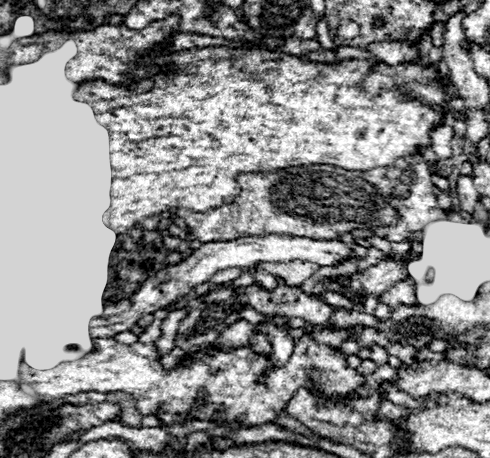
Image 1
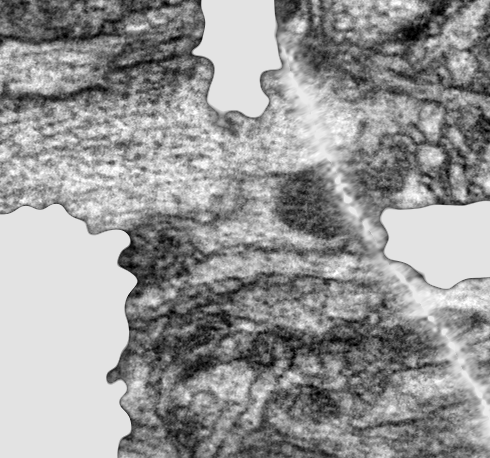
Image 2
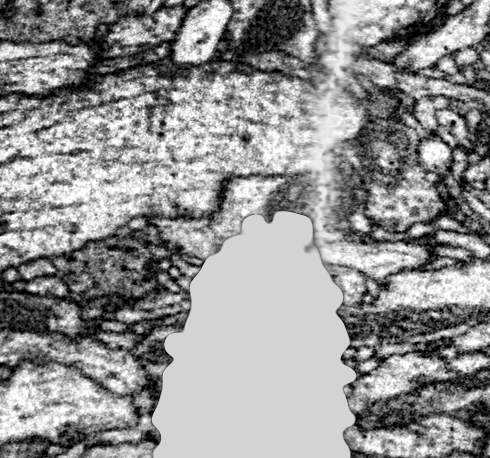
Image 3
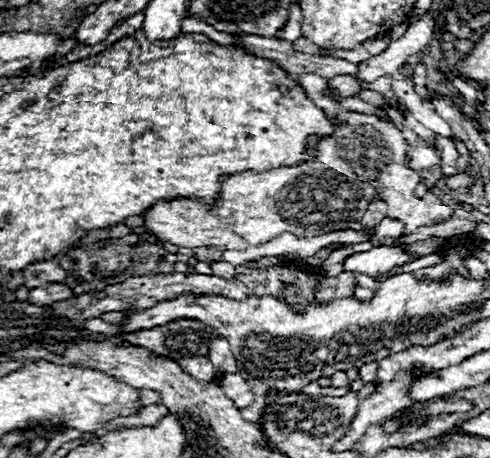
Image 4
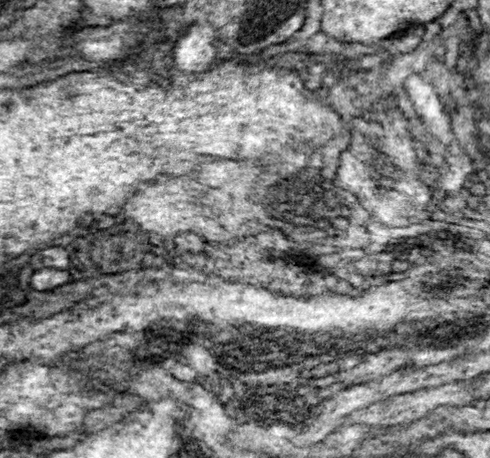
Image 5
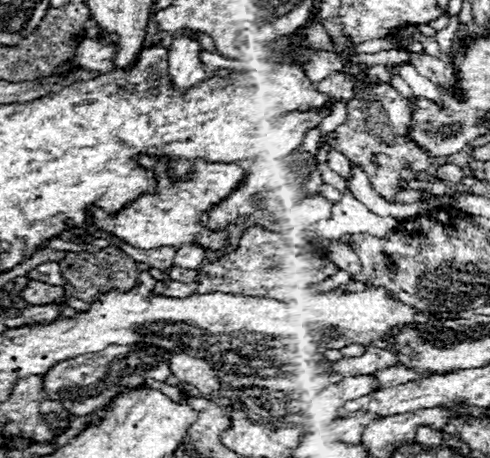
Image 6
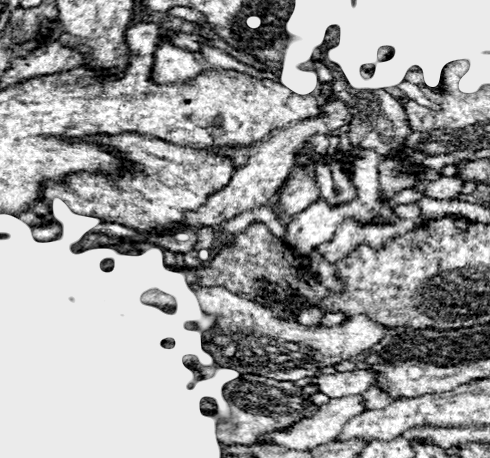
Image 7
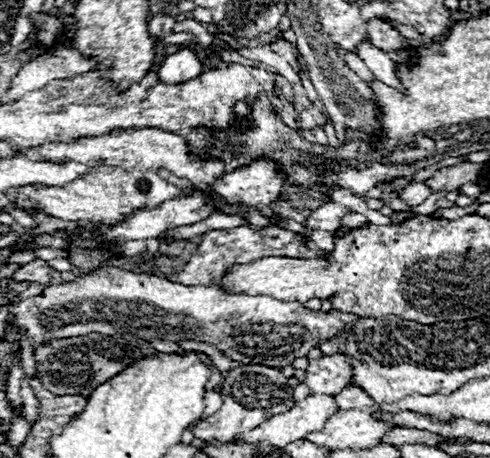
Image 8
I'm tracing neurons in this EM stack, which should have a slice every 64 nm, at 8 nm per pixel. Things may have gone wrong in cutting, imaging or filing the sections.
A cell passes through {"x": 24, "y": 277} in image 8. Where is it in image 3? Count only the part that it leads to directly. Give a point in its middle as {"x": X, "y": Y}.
{"x": 49, "y": 286}

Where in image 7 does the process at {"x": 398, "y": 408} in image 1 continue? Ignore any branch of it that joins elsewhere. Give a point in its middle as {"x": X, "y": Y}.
{"x": 327, "y": 425}

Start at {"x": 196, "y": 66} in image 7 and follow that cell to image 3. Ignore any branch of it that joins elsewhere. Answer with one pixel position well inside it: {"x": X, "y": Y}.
{"x": 200, "y": 37}

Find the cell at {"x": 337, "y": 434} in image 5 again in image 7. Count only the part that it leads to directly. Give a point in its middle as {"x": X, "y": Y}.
{"x": 333, "y": 456}

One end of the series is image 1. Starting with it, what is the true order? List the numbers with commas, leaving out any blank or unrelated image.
1, 2, 3, 4, 5, 6, 7, 8

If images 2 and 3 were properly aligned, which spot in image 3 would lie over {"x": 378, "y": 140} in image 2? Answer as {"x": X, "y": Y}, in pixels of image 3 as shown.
{"x": 382, "y": 136}

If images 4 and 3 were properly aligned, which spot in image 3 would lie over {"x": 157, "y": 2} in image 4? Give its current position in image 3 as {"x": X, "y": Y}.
{"x": 182, "y": 32}

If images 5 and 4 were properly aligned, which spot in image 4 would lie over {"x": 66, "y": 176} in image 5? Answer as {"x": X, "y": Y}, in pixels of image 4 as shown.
{"x": 66, "y": 170}

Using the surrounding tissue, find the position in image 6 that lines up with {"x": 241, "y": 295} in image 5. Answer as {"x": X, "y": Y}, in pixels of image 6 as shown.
{"x": 241, "y": 308}

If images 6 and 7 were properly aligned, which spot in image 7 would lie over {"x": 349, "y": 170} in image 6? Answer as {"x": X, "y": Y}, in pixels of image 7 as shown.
{"x": 359, "y": 181}

